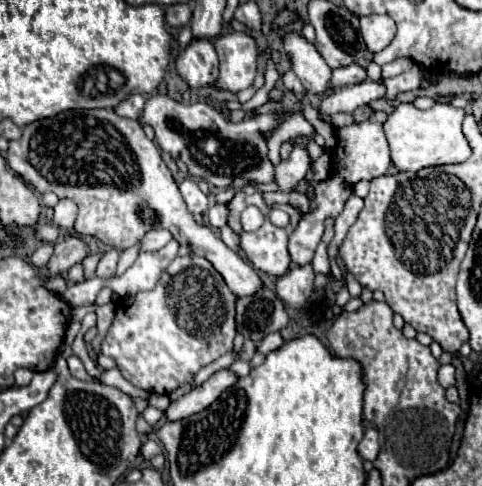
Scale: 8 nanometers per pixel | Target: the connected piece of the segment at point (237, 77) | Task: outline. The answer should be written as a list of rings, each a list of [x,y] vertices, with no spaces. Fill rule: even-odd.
[[[232,32],[226,36],[220,36],[214,40],[218,58],[220,58],[220,78],[216,86],[232,92],[240,92],[244,88],[250,88],[256,76],[256,44],[254,40],[244,32]]]

